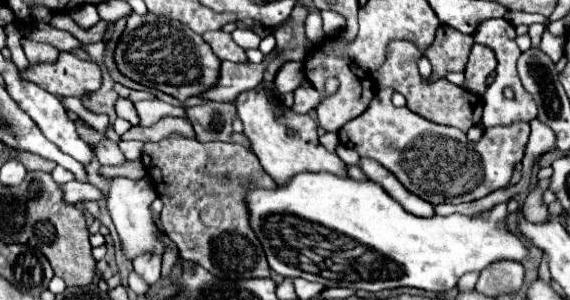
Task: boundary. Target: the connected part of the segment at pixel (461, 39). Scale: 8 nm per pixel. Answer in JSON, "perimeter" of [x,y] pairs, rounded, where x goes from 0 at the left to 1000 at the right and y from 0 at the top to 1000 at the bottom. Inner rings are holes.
{"perimeter":[[[774,83],[767,97],[760,150],[742,177],[756,217],[760,217],[760,250],[756,270],[767,270],[781,257],[788,237],[812,237],[830,157],[830,123],[816,117],[802,97],[788,97],[784,83]]]}

